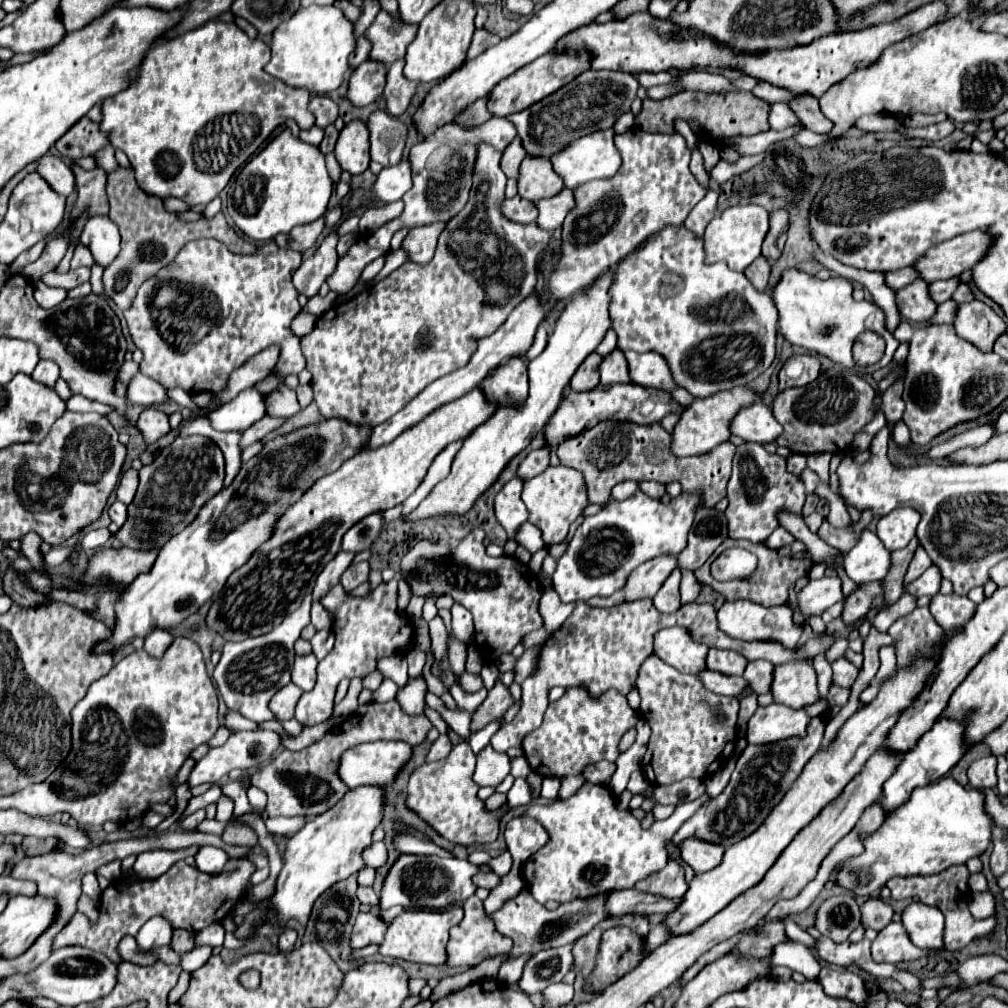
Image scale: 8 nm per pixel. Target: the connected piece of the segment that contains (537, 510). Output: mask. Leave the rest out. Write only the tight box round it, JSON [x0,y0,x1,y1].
[523,467,587,545]

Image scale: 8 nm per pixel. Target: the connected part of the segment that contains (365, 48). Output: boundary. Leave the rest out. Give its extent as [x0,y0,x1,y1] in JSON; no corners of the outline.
[351,37,371,67]

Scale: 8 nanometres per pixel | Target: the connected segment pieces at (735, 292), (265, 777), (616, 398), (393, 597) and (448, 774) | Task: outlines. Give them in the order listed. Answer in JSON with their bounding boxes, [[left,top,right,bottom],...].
[[609,225,777,397],[251,699,431,817],[545,383,683,447],[295,579,413,727],[407,743,505,845]]

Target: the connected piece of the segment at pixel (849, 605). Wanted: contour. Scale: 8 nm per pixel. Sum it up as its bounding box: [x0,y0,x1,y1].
[841,581,883,625]

